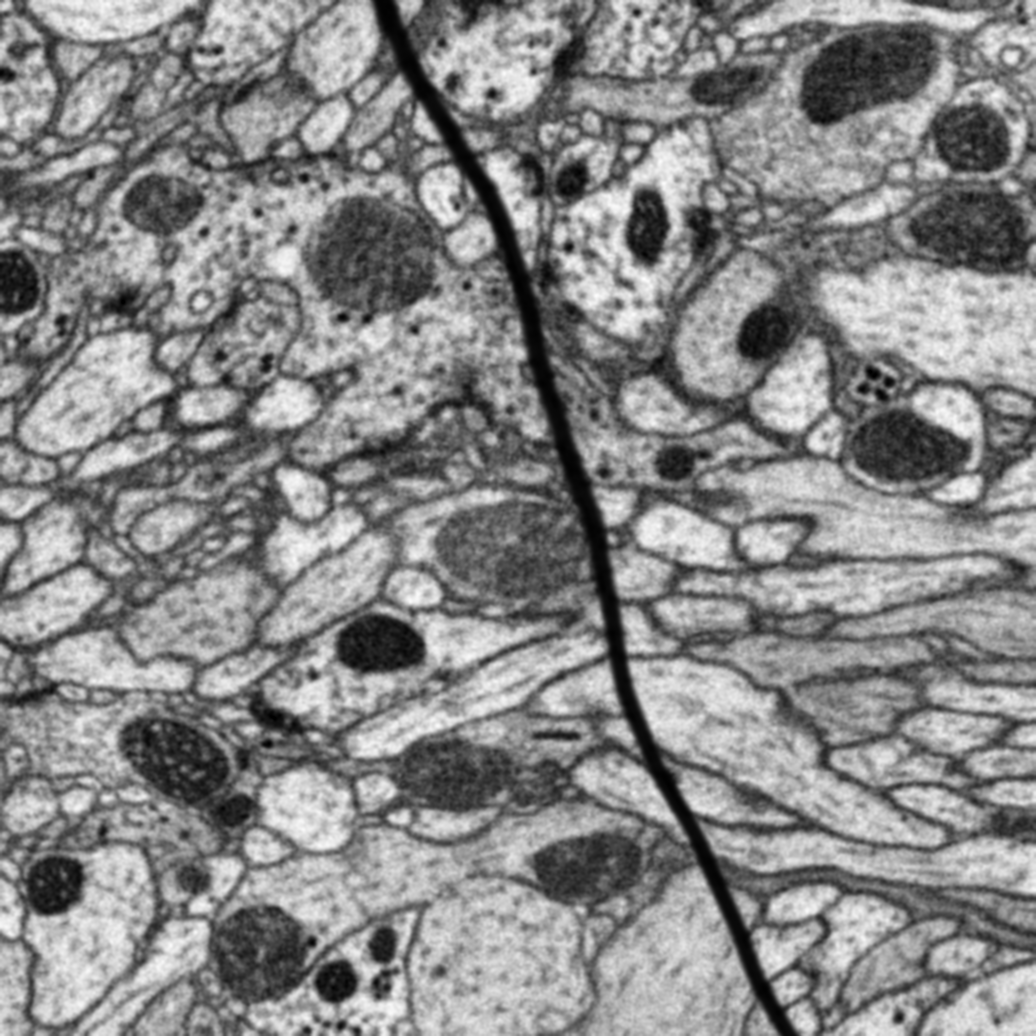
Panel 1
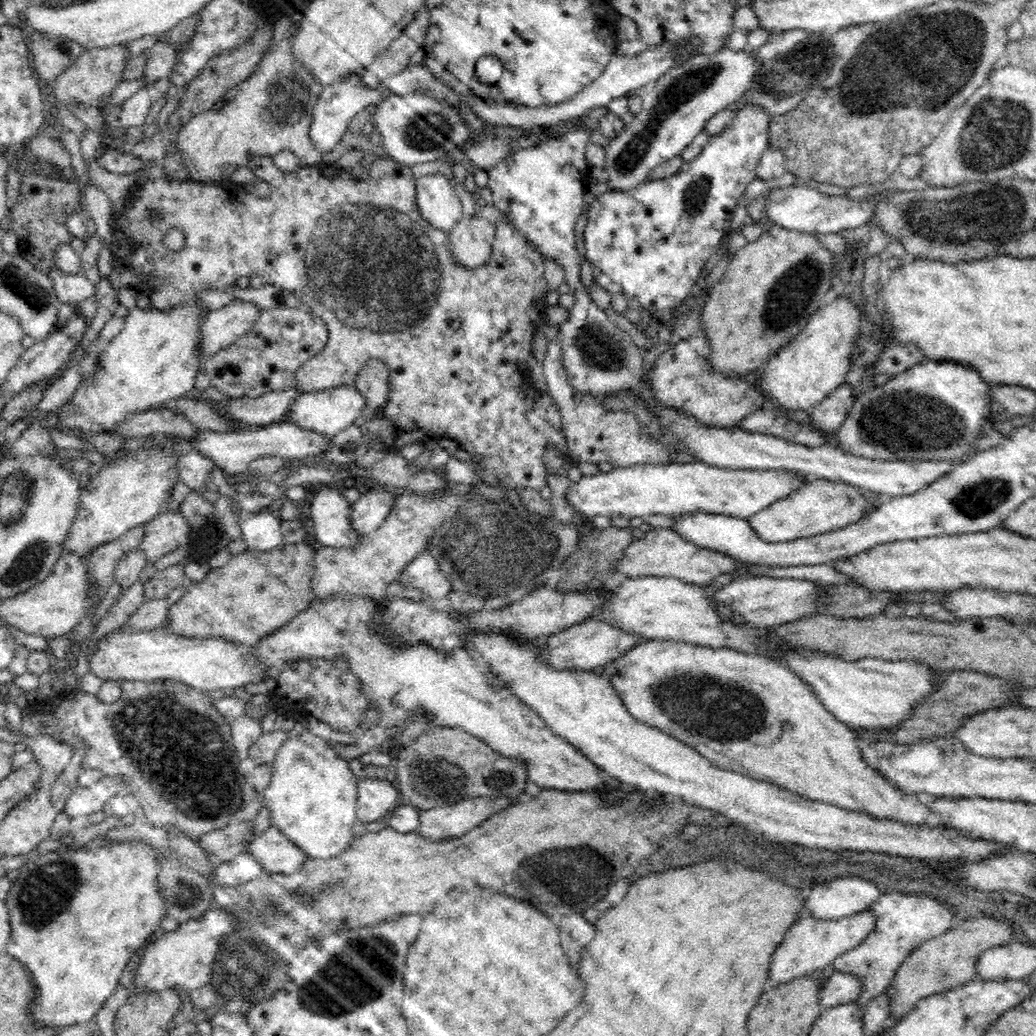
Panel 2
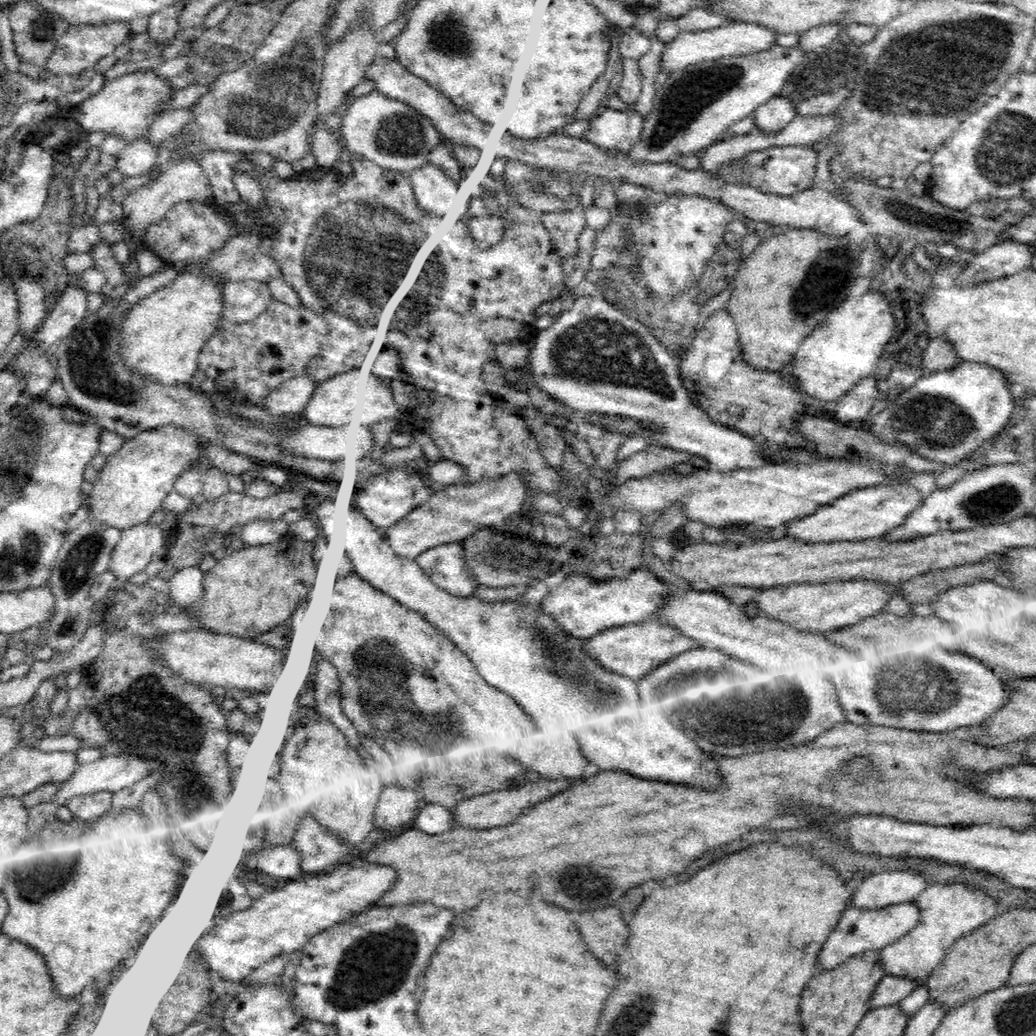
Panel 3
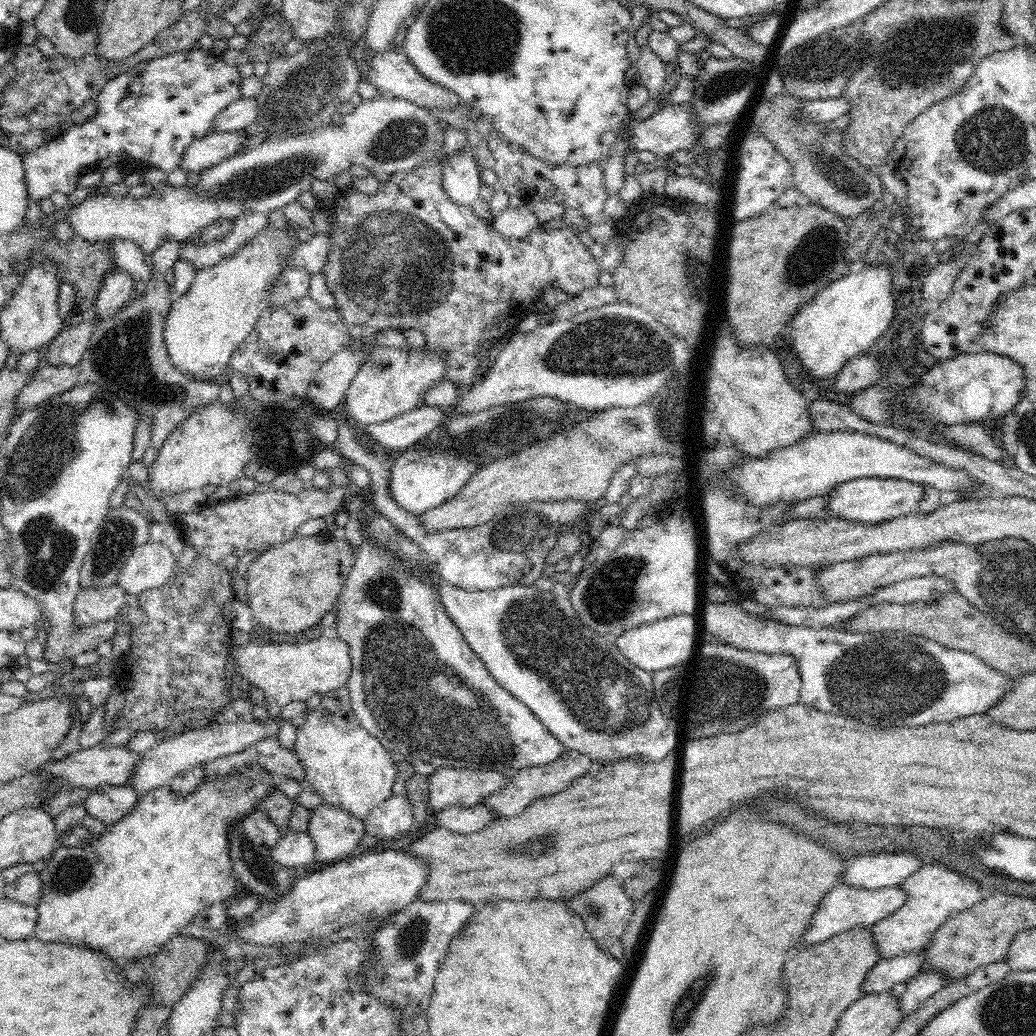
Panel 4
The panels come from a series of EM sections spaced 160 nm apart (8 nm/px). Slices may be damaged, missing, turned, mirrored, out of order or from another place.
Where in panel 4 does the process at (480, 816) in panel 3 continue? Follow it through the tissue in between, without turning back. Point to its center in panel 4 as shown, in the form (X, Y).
(532, 783)

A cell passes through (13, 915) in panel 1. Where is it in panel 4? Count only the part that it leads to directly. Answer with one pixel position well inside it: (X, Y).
(8, 918)

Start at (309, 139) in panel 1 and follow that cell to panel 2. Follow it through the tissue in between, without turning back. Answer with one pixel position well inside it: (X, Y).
(341, 102)

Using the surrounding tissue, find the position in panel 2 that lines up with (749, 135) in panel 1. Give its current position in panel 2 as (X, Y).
(789, 131)

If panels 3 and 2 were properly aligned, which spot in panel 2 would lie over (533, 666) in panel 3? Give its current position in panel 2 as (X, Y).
(527, 659)

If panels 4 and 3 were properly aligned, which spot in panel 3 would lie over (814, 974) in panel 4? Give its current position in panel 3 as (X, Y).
(851, 981)

